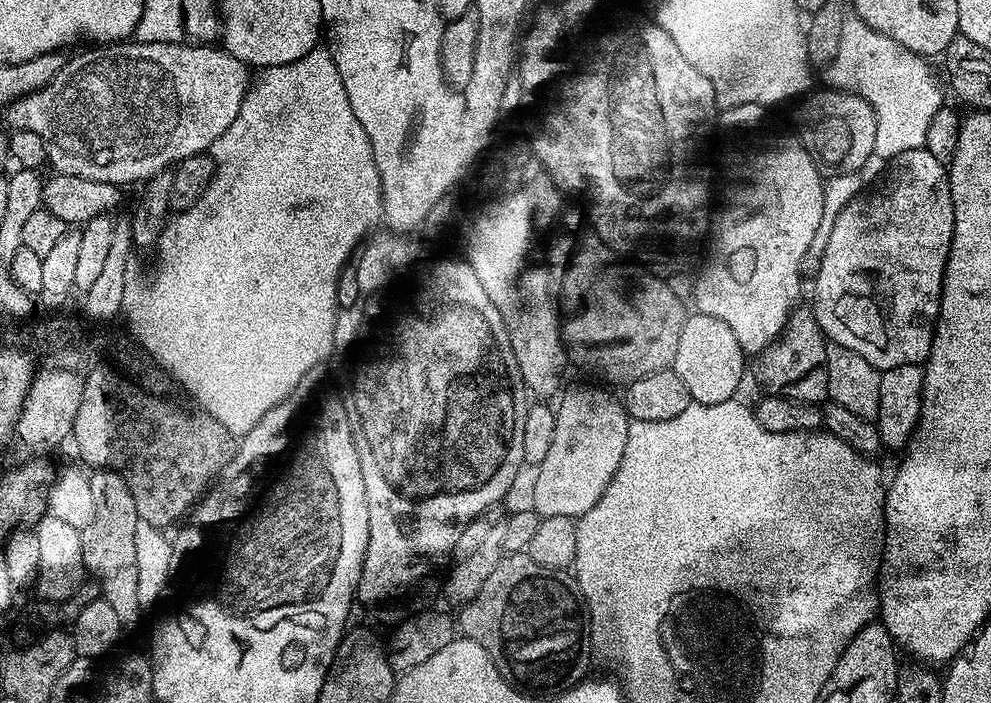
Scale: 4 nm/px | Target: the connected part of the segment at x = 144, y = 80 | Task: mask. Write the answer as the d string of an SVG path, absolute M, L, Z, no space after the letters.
M132 38L127 42L108 42L103 46L88 47L92 48L78 53L77 56L69 55L65 59L62 70L58 70L58 74L54 74L54 78L50 78L50 82L46 82L46 86L42 86L25 96L19 96L17 100L13 100L11 104L3 109L4 120L9 124L9 129L18 132L30 130L30 134L38 134L38 138L42 138L42 146L48 155L47 163L49 165L53 164L53 169L56 172L74 174L74 178L90 178L94 182L110 182L121 186L136 183L136 185L139 185L141 182L151 179L158 171L169 169L191 156L201 155L218 139L222 134L222 130L226 130L226 126L230 126L230 122L234 120L242 106L244 95L248 92L250 83L249 65L242 63L238 58L234 58L234 54L225 52L223 47L213 46L208 42L179 42L173 44L170 42L150 42L149 44L143 44L142 41Z

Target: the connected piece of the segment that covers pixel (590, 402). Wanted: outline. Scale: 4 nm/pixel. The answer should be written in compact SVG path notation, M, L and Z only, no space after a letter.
M576 386L574 388L570 388L564 394L563 392L561 393L559 400L560 402L558 406L556 405L554 410L554 435L550 442L549 451L547 451L544 459L535 469L536 476L534 478L532 492L530 494L532 498L532 501L530 501L530 506L532 510L538 514L555 514L558 516L571 516L573 518L578 518L581 514L585 513L586 510L592 509L593 506L597 504L598 498L600 498L605 492L606 486L609 485L613 475L617 472L617 468L621 464L622 454L625 453L626 434L628 433L630 417L623 406L623 401L617 395L614 397L604 390L598 390L588 386Z

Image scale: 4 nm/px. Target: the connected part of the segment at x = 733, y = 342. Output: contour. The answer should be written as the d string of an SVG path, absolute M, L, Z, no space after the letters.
M696 312L685 319L682 334L678 334L678 350L674 350L670 368L678 374L678 378L682 378L688 391L689 401L698 404L717 404L733 399L737 395L736 391L744 380L744 360L746 353L742 350L742 346L738 346L738 340L734 338L730 326L726 326L722 318L710 318L710 314Z

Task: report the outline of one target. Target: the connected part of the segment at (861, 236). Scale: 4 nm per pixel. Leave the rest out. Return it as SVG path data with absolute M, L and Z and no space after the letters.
M926 147L906 150L902 154L893 156L890 161L892 169L884 180L884 185L877 192L865 191L859 194L840 211L834 218L834 226L830 230L830 238L825 240L822 247L822 266L818 266L818 274L814 277L816 284L816 301L810 304L812 316L818 322L821 332L831 343L842 346L846 350L854 350L854 354L862 354L870 366L879 368L893 368L894 366L923 365L930 354L932 334L936 331L936 319L940 313L940 279L946 270L948 247L954 234L954 202L950 198L950 182L945 161L934 158Z

